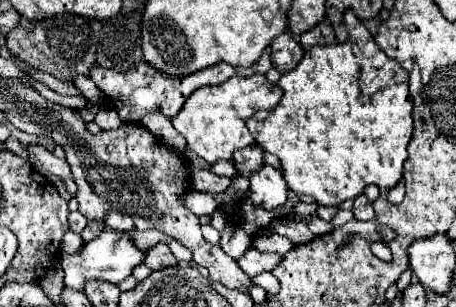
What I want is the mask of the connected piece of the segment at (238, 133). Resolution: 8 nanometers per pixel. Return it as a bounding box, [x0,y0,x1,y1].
[172,74,282,164]

